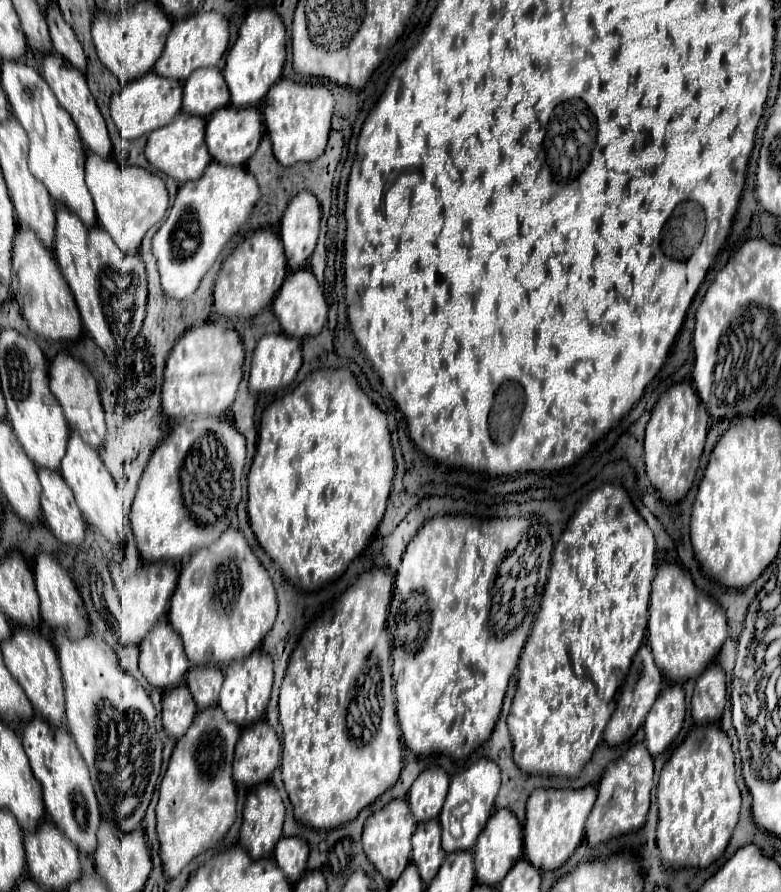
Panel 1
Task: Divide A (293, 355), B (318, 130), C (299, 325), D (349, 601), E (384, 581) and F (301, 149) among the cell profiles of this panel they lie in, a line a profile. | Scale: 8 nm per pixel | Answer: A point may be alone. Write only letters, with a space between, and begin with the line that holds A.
A
B F
C
D E

